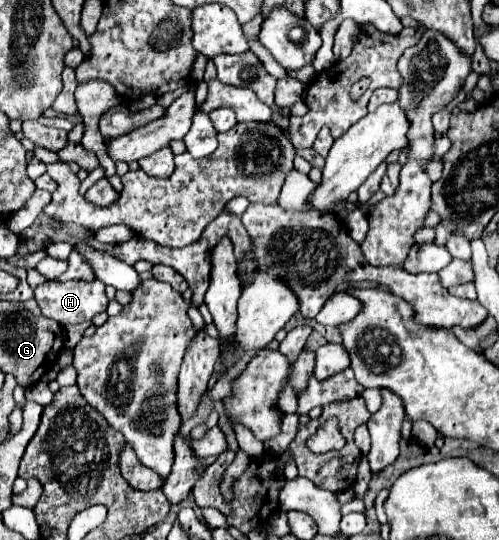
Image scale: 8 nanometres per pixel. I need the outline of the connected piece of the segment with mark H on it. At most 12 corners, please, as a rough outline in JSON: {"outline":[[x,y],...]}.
{"outline":[[47,280],[35,288],[43,316],[89,322],[109,302],[99,280]]}

